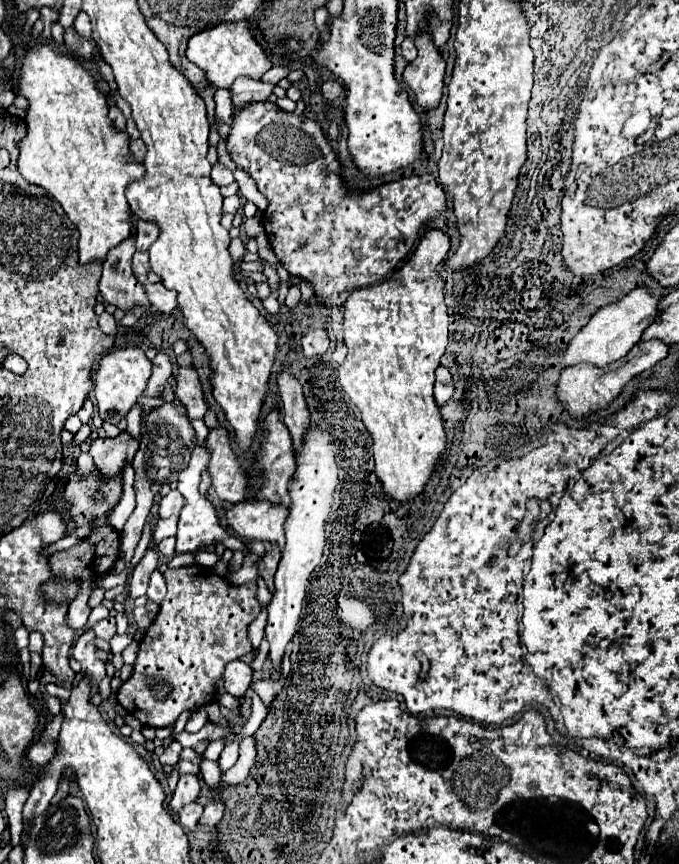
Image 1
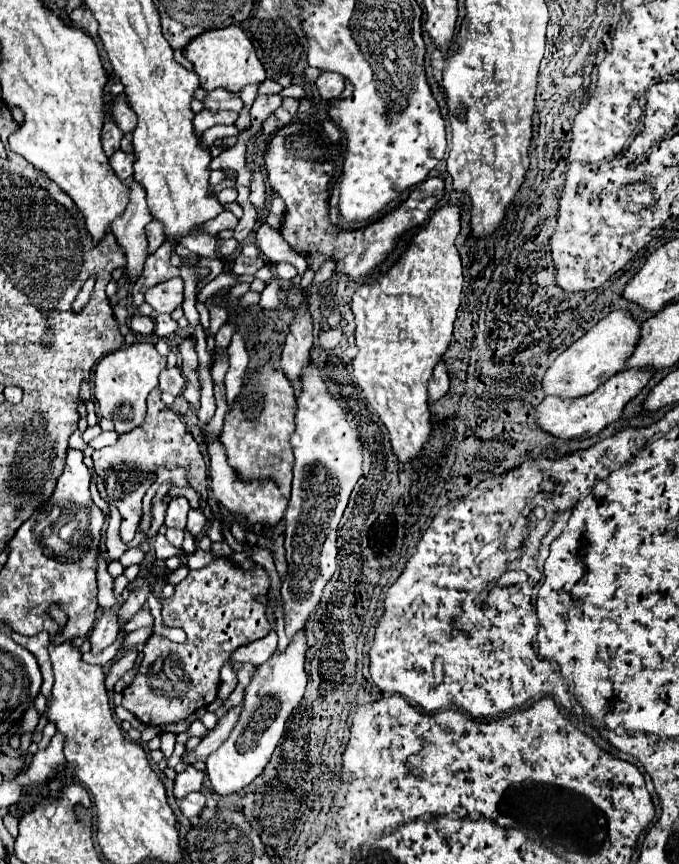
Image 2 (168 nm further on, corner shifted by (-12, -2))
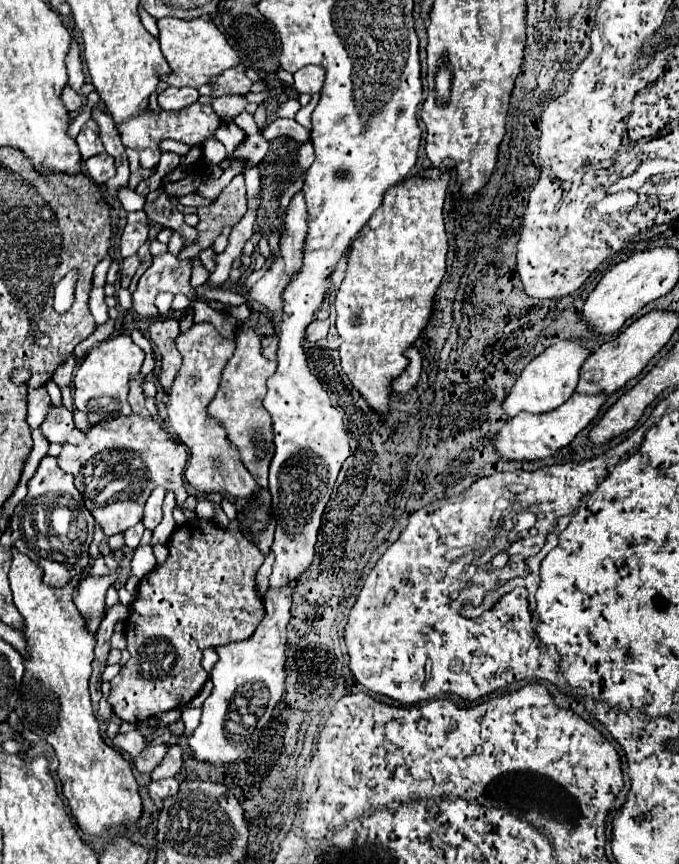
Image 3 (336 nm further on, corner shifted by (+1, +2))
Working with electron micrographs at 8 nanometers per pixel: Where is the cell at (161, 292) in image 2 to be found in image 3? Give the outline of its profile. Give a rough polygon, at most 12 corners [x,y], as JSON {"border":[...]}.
{"border":[[171,252],[155,256],[133,292],[133,310],[159,318],[159,292],[197,300],[191,262]]}

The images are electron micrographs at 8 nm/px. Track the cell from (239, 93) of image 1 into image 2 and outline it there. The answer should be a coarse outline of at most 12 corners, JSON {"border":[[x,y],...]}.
{"border":[[212,90],[204,106],[208,110],[234,110],[246,104],[238,92]]}

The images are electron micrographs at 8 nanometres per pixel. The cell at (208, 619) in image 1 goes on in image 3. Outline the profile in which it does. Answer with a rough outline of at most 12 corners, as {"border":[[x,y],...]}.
{"border":[[193,518],[139,580],[111,680],[137,724],[187,706],[203,650],[265,616],[263,554]]}

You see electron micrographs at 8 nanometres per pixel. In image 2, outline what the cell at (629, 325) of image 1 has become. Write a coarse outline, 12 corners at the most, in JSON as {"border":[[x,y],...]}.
{"border":[[610,312],[552,362],[548,396],[590,394],[626,368],[642,322]]}

